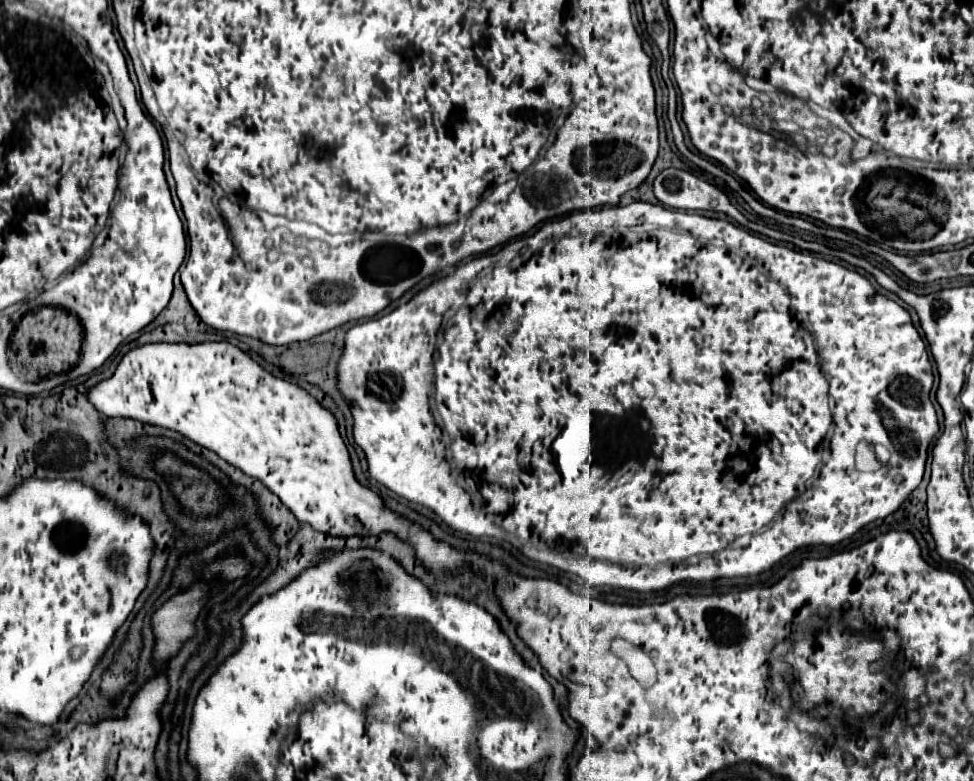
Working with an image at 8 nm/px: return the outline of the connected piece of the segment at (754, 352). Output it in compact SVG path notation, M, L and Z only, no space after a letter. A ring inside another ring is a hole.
M635 201L627 207L605 207L601 211L577 211L561 221L545 223L543 229L533 237L513 241L495 255L471 259L453 275L431 283L409 303L399 305L379 319L369 319L351 327L345 337L345 351L339 365L337 385L343 397L351 403L355 417L353 437L355 443L365 451L369 461L369 475L375 481L413 503L421 503L433 509L449 527L457 531L469 533L473 537L489 536L507 541L527 557L559 567L563 571L577 573L591 585L623 587L631 591L659 591L675 581L685 579L713 581L719 577L751 577L767 571L773 563L799 549L801 545L835 545L851 537L863 525L897 511L907 495L921 483L927 461L927 447L939 431L937 413L929 399L933 373L927 347L913 327L909 313L895 301L879 295L865 277L837 263L813 257L811 253L799 253L783 245L769 243L767 239L755 237L729 221L642 201ZM450 308L461 309L451 319L443 343L439 345L439 359L433 363L441 317ZM821 369L829 381L823 377ZM828 391L835 399L831 459L823 465L819 479L813 481L807 489L805 483L813 477L815 467L821 463L821 445L832 427ZM433 395L436 407L445 421L445 429L455 433L450 450L463 482L451 477L450 464L445 459L442 432L436 425L429 406L429 397ZM859 441L865 441L867 445L885 445L891 449L891 459L885 469L877 473L859 473L855 469L853 457ZM593 453L617 453L619 469L609 473L607 469L591 463ZM481 474L486 474L489 484L481 480ZM497 513L501 513L501 523L497 523ZM565 541L583 547L583 551L577 549L579 555L563 557L555 545Z

